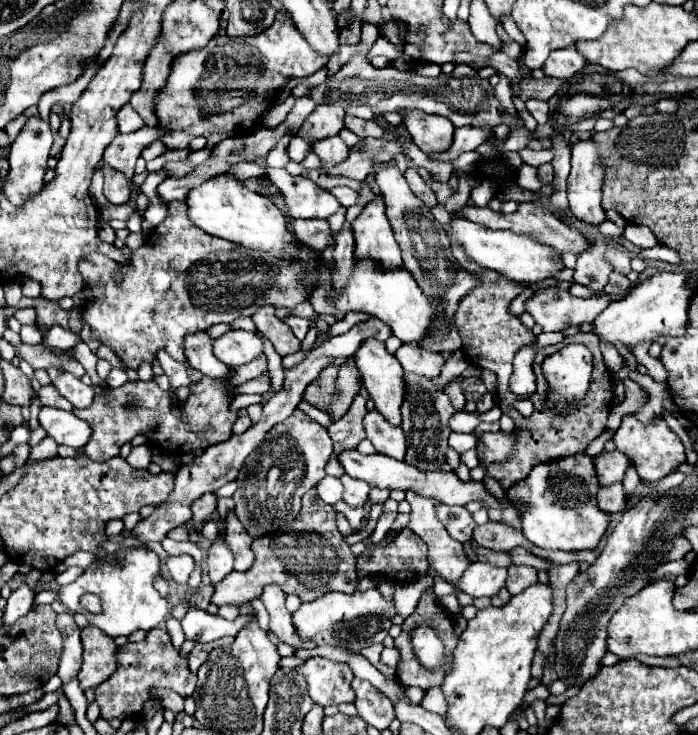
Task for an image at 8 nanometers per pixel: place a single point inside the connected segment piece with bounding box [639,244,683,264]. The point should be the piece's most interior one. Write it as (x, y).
(659, 252)

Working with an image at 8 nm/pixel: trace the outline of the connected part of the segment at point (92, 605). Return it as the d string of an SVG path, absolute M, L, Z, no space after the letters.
M88 593L80 600L83 608L91 613L97 614L101 612L101 602L97 595Z

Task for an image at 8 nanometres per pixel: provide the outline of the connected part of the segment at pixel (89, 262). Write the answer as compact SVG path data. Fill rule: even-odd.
M169 202L165 220L153 228L147 242L133 250L129 264L117 264L115 260L91 252L81 258L79 270L85 278L85 320L87 324L101 332L101 342L109 346L129 368L137 370L141 362L151 362L159 348L165 348L175 360L185 360L183 356L183 338L197 330L207 330L213 324L227 322L231 324L237 318L253 316L259 306L287 308L293 310L297 304L309 298L307 288L301 284L305 278L307 266L299 262L287 262L287 258L273 256L267 252L247 250L227 242L223 238L211 238L193 226L187 218L185 202ZM121 276L121 282L115 278Z

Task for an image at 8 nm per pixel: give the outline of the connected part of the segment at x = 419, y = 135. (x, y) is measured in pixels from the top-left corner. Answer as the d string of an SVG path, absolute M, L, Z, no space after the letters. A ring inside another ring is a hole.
M411 108L411 110L397 110L401 116L407 132L411 134L413 142L425 152L441 152L451 146L455 126L437 114L423 114L423 110Z

